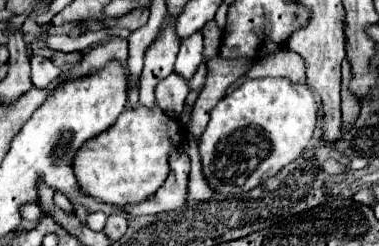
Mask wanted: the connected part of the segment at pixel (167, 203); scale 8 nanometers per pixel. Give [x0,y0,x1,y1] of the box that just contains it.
[125,147,190,215]

